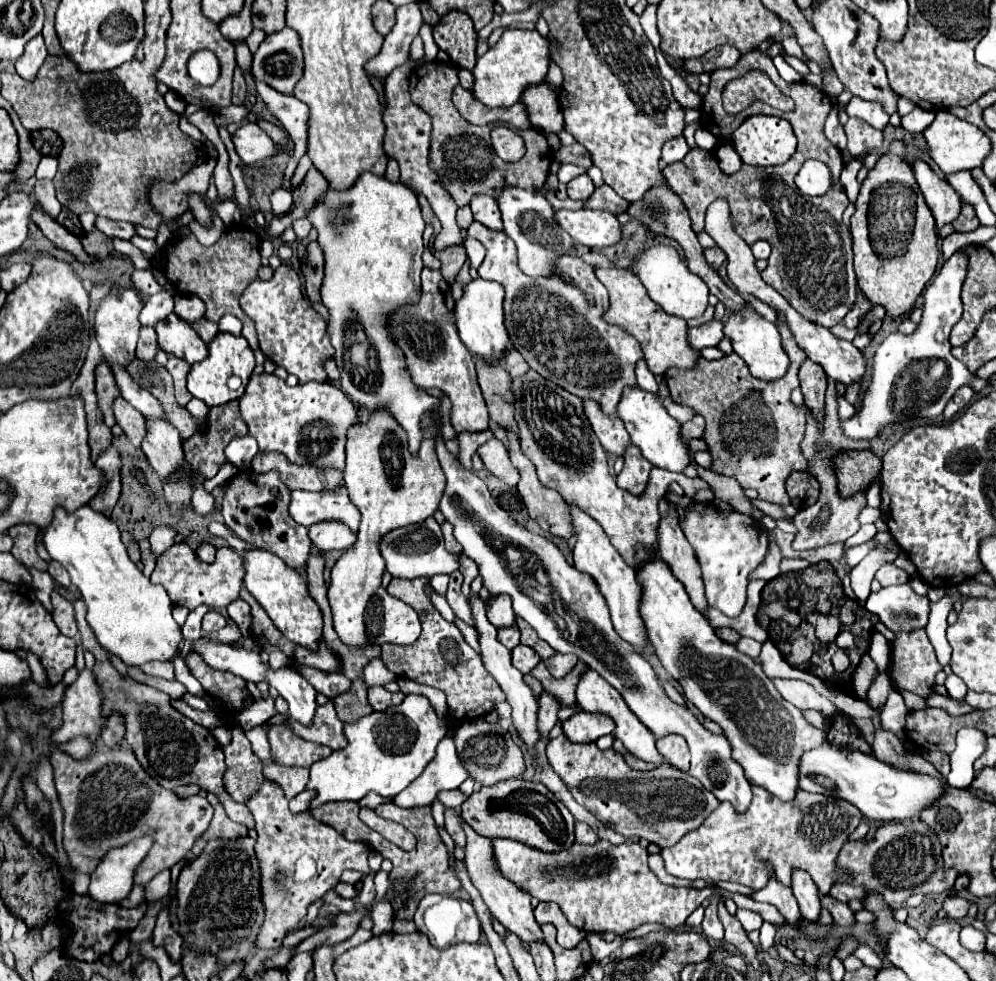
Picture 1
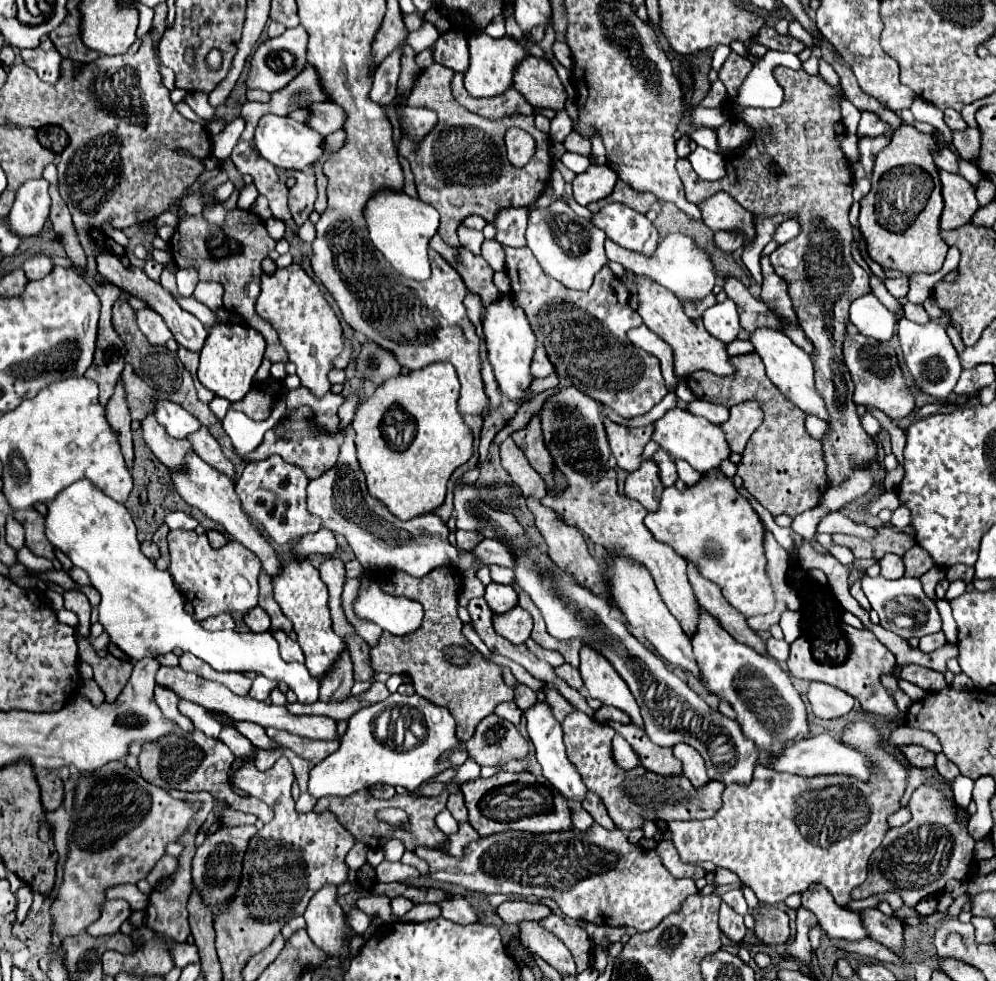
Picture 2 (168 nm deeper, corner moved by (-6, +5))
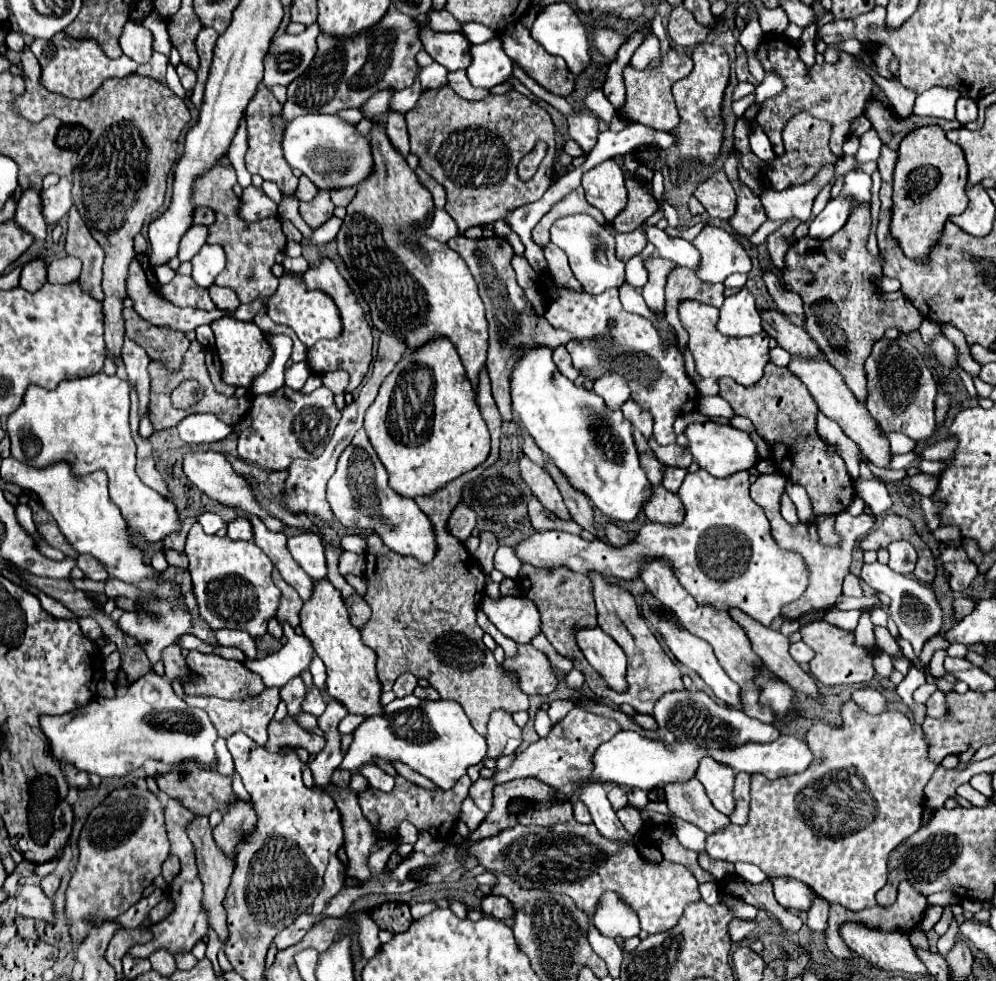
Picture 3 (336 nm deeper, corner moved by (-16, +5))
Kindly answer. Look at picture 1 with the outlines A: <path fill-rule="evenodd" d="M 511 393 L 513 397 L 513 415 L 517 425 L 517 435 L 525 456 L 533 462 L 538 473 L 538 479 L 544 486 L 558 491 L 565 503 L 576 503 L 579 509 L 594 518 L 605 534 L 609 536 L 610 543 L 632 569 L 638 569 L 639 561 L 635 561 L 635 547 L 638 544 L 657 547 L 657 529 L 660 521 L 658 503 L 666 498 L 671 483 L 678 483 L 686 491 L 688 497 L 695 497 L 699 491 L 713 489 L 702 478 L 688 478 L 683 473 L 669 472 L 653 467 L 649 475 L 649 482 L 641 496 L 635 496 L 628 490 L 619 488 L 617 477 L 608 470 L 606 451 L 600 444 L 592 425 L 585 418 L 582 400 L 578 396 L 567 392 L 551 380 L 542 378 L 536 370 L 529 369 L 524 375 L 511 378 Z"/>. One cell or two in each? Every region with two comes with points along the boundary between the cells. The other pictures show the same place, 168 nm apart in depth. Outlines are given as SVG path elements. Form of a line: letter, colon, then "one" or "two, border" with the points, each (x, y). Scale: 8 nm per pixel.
A: one

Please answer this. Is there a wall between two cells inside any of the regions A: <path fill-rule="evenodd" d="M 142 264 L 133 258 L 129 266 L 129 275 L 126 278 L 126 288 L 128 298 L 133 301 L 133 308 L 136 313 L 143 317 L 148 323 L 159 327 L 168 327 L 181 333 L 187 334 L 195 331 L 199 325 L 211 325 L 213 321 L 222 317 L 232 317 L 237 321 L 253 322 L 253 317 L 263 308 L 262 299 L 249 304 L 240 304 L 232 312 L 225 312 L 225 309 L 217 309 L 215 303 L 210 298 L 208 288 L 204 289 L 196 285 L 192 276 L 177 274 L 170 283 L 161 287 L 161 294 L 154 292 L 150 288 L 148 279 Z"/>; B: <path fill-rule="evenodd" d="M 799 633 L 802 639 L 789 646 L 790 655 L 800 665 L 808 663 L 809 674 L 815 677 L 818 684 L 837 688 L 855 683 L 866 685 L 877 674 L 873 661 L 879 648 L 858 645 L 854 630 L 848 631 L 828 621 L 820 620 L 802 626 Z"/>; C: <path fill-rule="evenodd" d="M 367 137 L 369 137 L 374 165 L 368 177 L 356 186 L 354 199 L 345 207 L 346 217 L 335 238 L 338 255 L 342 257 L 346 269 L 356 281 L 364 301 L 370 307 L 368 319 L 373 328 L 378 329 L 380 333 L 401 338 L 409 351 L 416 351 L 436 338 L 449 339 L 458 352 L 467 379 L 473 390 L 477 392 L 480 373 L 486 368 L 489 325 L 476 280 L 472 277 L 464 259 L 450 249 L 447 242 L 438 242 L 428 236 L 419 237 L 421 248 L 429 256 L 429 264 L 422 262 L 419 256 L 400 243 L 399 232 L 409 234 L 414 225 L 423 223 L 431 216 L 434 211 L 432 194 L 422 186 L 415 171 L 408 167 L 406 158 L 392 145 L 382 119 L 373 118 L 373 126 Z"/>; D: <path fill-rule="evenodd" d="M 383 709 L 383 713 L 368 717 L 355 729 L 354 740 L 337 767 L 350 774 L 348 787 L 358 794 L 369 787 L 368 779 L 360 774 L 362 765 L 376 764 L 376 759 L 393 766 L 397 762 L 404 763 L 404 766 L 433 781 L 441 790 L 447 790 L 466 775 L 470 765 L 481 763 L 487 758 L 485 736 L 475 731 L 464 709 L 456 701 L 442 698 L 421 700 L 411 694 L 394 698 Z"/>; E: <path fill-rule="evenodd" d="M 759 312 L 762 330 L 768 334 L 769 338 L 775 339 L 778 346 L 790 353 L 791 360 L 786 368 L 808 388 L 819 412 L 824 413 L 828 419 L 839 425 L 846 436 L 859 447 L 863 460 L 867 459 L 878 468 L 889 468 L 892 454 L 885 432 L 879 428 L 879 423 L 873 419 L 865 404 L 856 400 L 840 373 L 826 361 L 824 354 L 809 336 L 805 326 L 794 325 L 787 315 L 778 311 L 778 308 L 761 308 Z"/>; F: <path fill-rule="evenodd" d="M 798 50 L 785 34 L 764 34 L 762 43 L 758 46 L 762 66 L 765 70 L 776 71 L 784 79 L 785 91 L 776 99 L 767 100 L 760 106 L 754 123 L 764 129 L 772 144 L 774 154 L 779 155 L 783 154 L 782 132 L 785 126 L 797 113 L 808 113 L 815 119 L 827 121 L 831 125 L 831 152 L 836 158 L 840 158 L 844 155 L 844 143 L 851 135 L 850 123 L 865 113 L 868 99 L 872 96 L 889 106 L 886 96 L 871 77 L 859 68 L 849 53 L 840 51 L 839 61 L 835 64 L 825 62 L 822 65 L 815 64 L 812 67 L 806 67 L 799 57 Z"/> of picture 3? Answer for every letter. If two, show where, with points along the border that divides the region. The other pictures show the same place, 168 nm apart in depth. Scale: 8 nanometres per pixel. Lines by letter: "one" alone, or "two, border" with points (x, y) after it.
A: two, border (161, 293), (167, 300), (177, 306), (192, 306), (203, 310), (215, 308)
B: two, border (801, 640), (813, 650), (813, 656), (808, 663)
C: one
D: one
E: two, border (791, 356), (796, 354), (810, 359), (815, 357), (823, 358)
F: one

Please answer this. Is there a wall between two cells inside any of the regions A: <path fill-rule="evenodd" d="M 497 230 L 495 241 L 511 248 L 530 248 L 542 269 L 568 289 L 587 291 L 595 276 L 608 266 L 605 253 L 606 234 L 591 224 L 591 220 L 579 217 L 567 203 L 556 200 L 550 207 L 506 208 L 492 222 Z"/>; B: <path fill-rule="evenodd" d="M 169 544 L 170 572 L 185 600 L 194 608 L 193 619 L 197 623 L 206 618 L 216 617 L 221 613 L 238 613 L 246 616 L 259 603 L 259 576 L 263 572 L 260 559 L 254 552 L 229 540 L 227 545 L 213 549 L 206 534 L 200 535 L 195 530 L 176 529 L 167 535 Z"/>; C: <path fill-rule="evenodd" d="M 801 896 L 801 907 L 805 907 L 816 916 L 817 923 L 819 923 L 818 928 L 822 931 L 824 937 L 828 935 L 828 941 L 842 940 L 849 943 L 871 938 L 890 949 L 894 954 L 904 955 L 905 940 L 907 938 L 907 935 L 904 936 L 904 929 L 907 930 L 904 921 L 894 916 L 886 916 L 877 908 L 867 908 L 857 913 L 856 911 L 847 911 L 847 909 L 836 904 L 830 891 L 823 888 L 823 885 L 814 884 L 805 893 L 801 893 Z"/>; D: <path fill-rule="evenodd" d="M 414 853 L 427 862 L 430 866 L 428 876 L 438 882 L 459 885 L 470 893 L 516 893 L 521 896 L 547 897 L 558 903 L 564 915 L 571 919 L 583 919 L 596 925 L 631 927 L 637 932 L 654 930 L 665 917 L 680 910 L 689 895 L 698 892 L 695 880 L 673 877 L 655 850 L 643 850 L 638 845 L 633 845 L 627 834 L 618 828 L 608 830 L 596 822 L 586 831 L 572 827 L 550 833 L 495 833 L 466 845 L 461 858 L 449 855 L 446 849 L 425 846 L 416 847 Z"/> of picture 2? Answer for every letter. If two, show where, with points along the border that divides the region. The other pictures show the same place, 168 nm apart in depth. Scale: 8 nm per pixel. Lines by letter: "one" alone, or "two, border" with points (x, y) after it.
A: two, border (530, 207), (524, 234), (527, 246)
B: one
C: two, border (860, 912), (861, 920), (870, 937)
D: one

